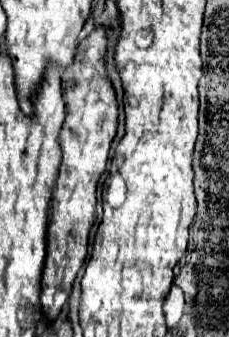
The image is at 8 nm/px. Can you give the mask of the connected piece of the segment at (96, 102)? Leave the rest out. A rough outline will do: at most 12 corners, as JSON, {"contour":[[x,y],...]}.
{"contour":[[109,28],[63,72],[67,116],[41,304],[55,320],[87,256],[119,126]]}

